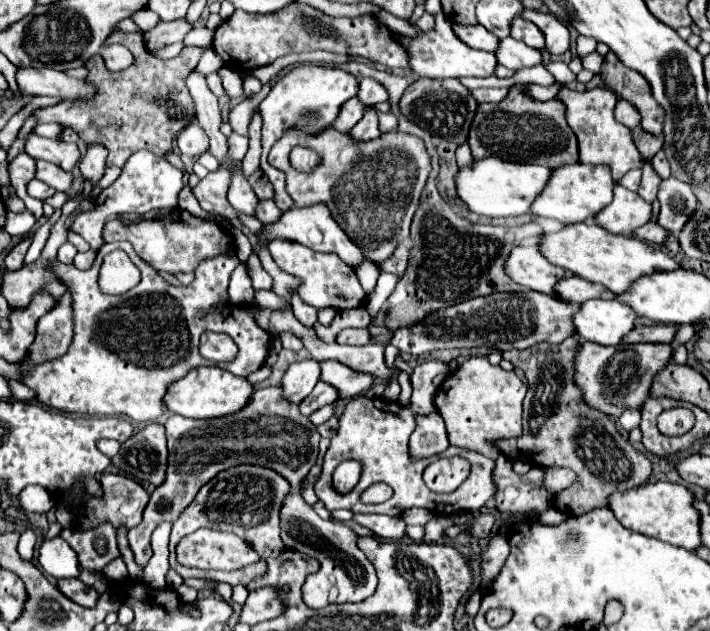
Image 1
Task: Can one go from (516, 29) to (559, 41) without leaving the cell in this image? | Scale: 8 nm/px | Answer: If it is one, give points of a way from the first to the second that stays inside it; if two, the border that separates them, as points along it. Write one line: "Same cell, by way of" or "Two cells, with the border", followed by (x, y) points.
Two cells, with the border (522, 17), (524, 19), (530, 20), (531, 22), (533, 22), (533, 24), (536, 24), (543, 31), (546, 40), (546, 51)

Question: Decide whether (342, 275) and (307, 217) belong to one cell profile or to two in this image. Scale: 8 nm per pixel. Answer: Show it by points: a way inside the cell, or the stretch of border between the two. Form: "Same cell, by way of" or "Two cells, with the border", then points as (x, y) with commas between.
Two cells, with the border (268, 242), (275, 239), (292, 240), (307, 246), (307, 248), (323, 250), (324, 253), (335, 253), (345, 264), (351, 265), (354, 269)

